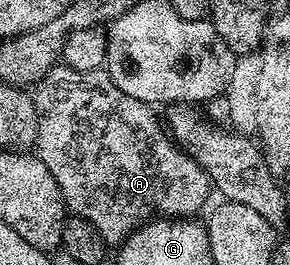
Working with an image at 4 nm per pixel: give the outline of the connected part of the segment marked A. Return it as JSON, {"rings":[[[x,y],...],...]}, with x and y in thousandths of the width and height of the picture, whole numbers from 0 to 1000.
{"rings":[[[193,242],[141,306],[121,313],[114,366],[128,430],[128,513],[114,555],[117,585],[141,604],[141,619],[155,619],[155,634],[169,634],[169,664],[183,664],[183,679],[197,679],[197,709],[217,743],[221,781],[255,819],[307,830],[307,845],[321,845],[321,860],[334,860],[334,875],[348,875],[348,891],[372,932],[407,932],[452,879],[486,853],[503,853],[538,811],[555,823],[672,815],[683,811],[683,792],[710,770],[714,728],[731,728],[734,717],[728,675],[717,672],[714,653],[638,570],[607,551],[603,525],[569,487],[552,434],[545,445],[521,419],[531,411],[510,389],[445,362],[445,347],[417,347],[417,332],[403,332],[403,317],[390,317],[390,302],[372,287],[366,260],[255,264],[248,249]]]}

